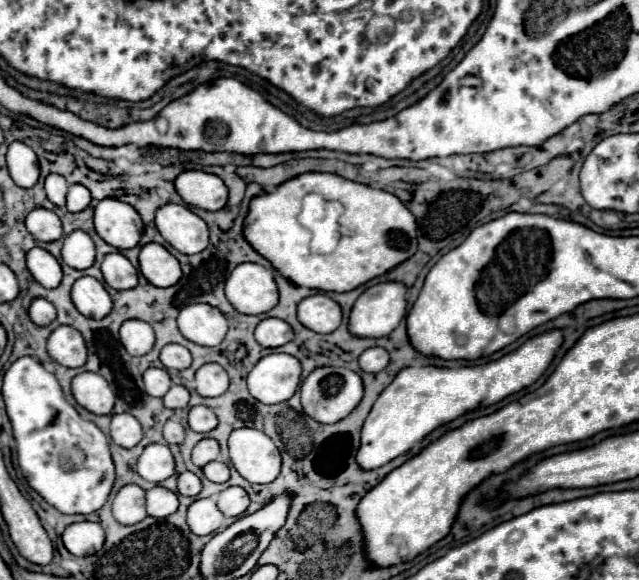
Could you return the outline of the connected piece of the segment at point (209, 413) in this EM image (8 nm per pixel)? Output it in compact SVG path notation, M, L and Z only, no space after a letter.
M198 405L188 411L188 425L196 433L208 433L218 425L218 419L210 407Z

